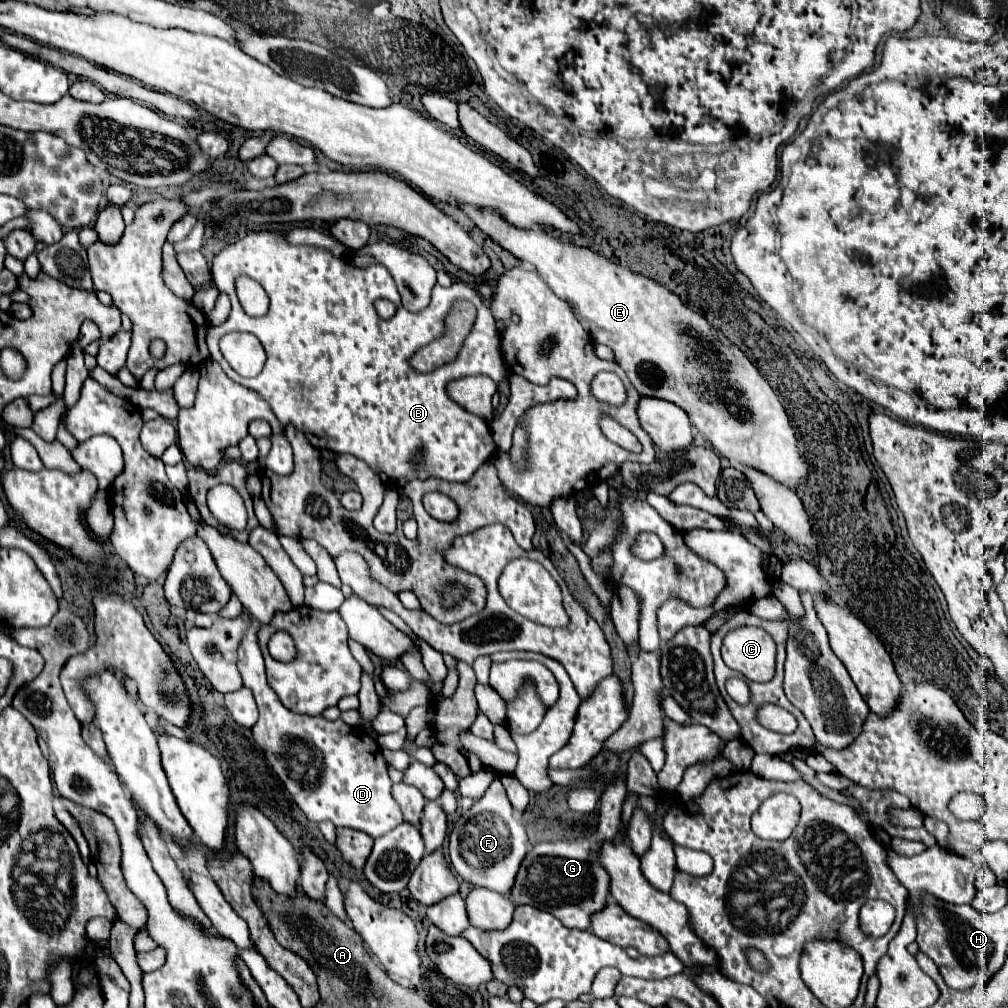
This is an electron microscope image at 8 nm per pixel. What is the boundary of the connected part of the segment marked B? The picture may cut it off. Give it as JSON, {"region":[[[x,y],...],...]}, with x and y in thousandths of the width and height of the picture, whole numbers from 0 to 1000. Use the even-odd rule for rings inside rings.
{"region":[[[253,229],[245,231],[241,237],[233,239],[225,247],[221,247],[211,257],[211,281],[217,289],[227,293],[229,313],[217,324],[207,324],[205,328],[205,344],[209,354],[219,362],[227,376],[245,386],[255,388],[273,410],[279,424],[291,420],[299,428],[303,428],[305,436],[313,445],[326,445],[330,449],[346,449],[354,455],[360,455],[374,471],[382,483],[398,487],[410,475],[441,475],[461,479],[469,473],[473,463],[477,463],[485,453],[489,453],[489,434],[485,424],[475,414],[457,406],[451,398],[447,398],[441,390],[441,382],[447,376],[455,376],[461,372],[483,372],[489,378],[503,376],[503,366],[495,348],[495,330],[491,324],[491,316],[485,305],[477,299],[473,289],[469,289],[461,281],[453,281],[447,285],[430,285],[428,301],[418,311],[406,311],[398,305],[396,291],[392,287],[390,275],[378,263],[368,267],[352,267],[344,257],[334,257],[326,249],[316,245],[301,245],[285,241],[281,231],[269,229]],[[235,273],[247,273],[259,281],[265,289],[269,303],[267,311],[259,316],[247,314],[231,289],[231,279]],[[386,297],[394,303],[392,314],[386,318],[376,316],[370,299]],[[463,297],[473,305],[473,318],[469,328],[463,334],[453,358],[432,366],[430,370],[418,370],[406,362],[406,356],[422,342],[436,334],[436,316],[441,316],[449,305],[449,299]],[[229,328],[247,328],[251,330],[261,346],[265,348],[265,360],[257,374],[241,376],[237,374],[227,360],[221,356],[217,348],[217,336]],[[412,449],[418,449],[414,457],[414,465],[410,461]]]}

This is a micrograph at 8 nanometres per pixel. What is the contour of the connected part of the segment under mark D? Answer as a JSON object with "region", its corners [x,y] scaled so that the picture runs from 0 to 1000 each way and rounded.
{"region":[[[243,606],[243,610],[247,612],[247,624],[239,632],[235,662],[241,670],[243,682],[247,682],[251,686],[255,701],[257,701],[257,715],[251,721],[251,733],[261,743],[267,759],[271,761],[275,771],[281,775],[281,779],[289,787],[291,795],[305,809],[305,813],[309,813],[313,816],[326,813],[326,814],[330,814],[332,820],[354,822],[354,824],[368,828],[370,832],[392,822],[396,816],[400,816],[400,809],[398,809],[394,795],[388,789],[390,777],[384,769],[384,757],[380,755],[378,741],[366,731],[364,725],[360,725],[356,721],[346,721],[338,713],[326,715],[318,709],[316,711],[303,711],[303,709],[291,707],[285,701],[281,701],[275,688],[271,688],[271,684],[265,678],[263,658],[261,658],[261,650],[259,650],[257,636],[255,636],[255,626],[257,626],[259,618],[253,612],[249,612],[245,606]]]}

